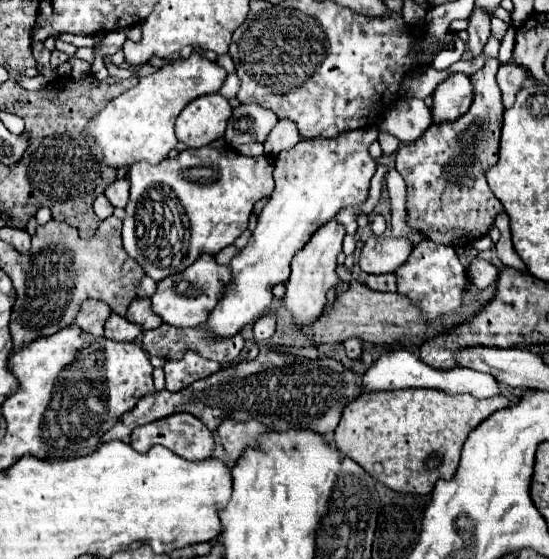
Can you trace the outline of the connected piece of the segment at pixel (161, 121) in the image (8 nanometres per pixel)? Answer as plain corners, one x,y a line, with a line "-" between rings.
191,53
187,59
177,59
153,75
139,77
135,89
111,99
103,111
99,111
87,125
87,137
93,139
103,153
107,167
127,167
137,161
159,163
177,145
173,131
175,119
181,109
195,97
219,91
227,73
201,53

